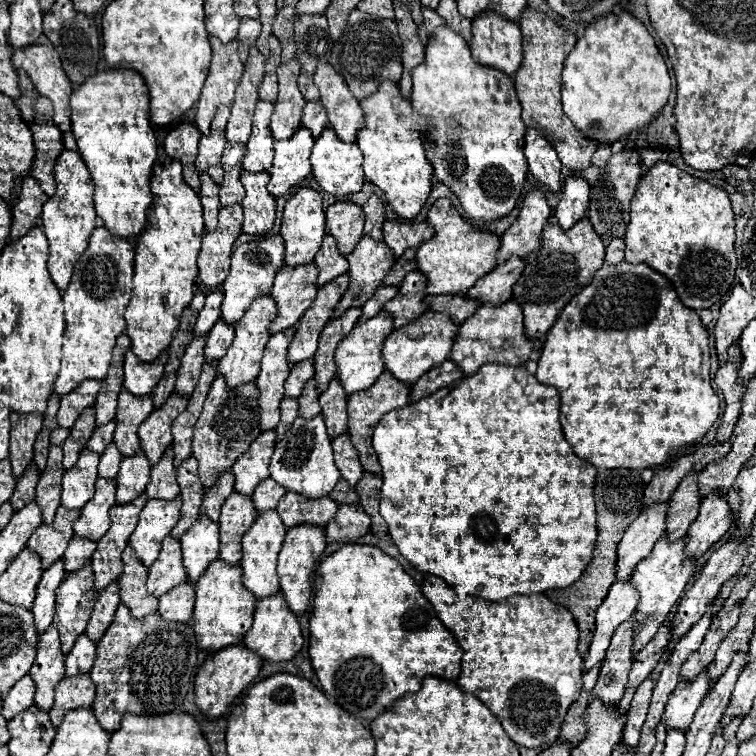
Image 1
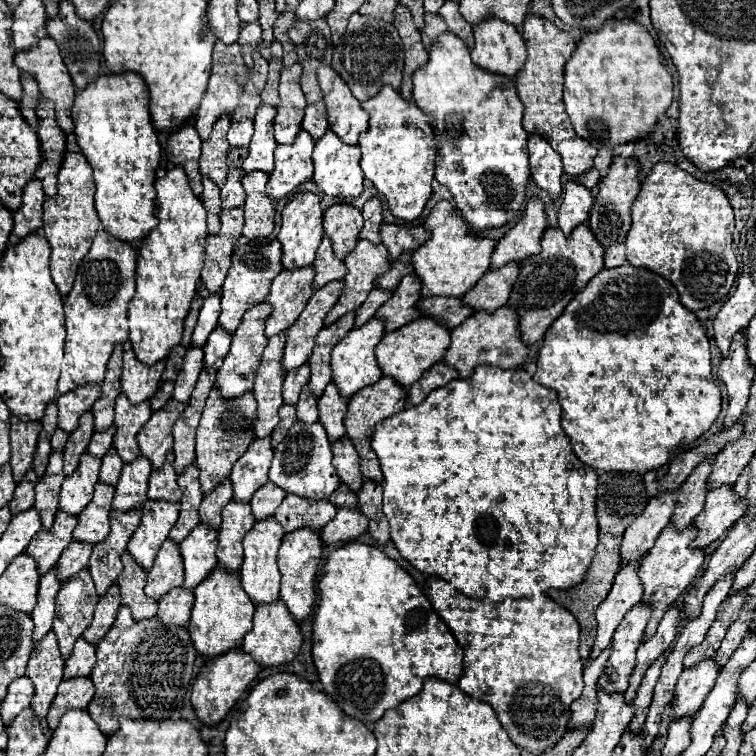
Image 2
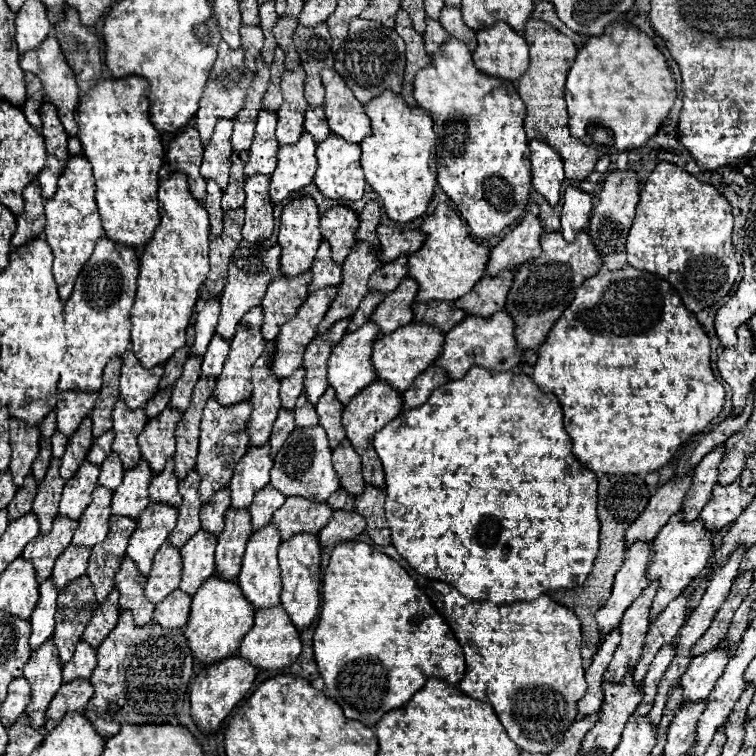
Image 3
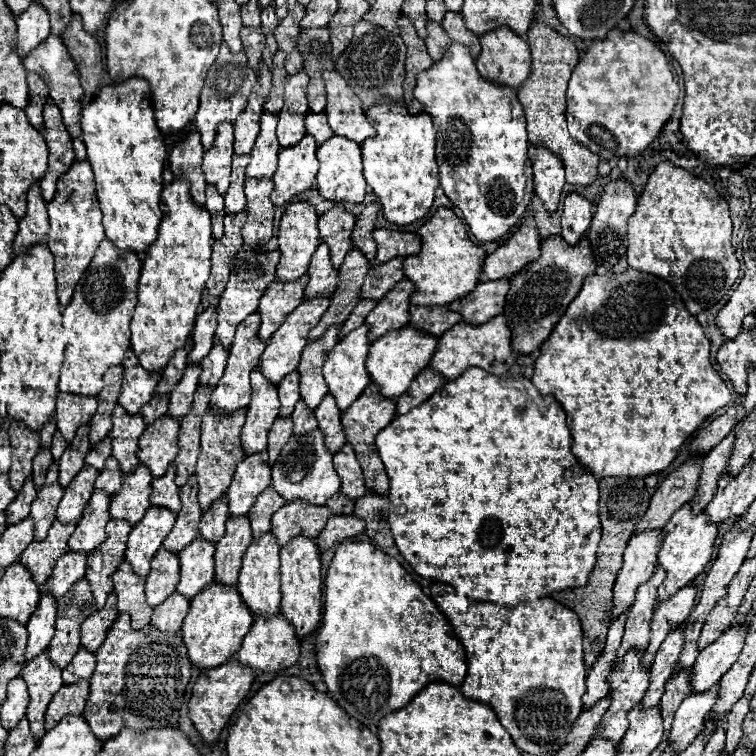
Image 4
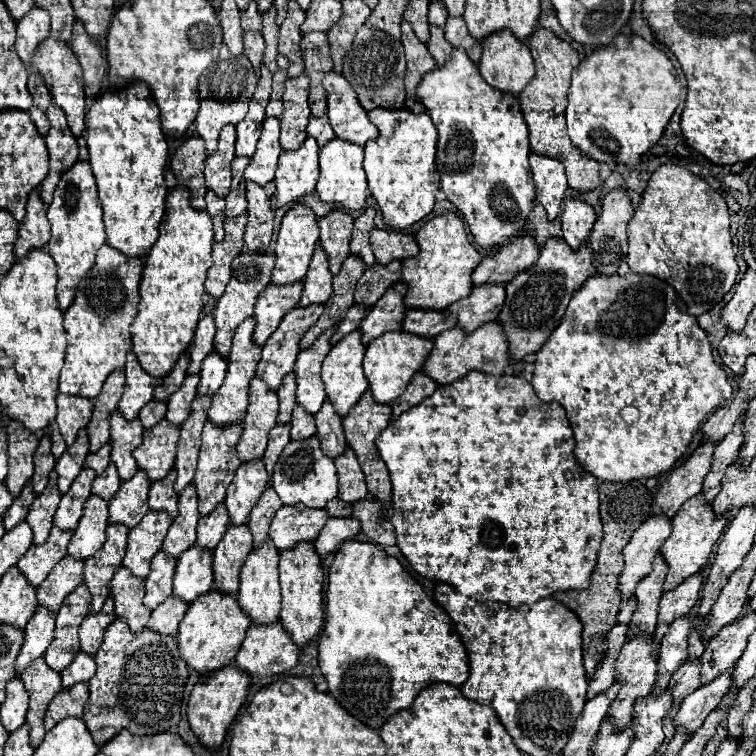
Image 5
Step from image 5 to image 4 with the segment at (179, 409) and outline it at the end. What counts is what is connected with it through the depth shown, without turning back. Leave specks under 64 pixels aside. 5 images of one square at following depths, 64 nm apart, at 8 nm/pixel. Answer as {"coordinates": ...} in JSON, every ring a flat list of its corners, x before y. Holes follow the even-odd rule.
{"coordinates":[[188,364,182,380,178,382,178,386,170,394,170,408,168,408,170,416,180,420,182,416,188,414,188,410,192,406,192,396,198,388,198,378,200,378,200,366,198,364]]}

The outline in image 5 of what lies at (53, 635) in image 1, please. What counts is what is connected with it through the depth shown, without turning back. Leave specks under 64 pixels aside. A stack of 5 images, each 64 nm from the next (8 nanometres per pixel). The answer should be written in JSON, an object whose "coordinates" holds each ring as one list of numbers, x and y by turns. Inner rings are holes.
{"coordinates":[[42,658,34,660,22,674,20,674,28,694,30,694,30,708,26,722,30,724,30,744,36,748,44,740,44,714,50,700,62,690,60,672,54,672]]}

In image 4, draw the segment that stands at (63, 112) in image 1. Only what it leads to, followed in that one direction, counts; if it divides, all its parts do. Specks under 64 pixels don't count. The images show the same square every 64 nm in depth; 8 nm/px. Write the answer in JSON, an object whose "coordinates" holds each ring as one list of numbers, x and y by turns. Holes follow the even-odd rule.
{"coordinates":[[48,36,38,48,34,48,34,52,30,52,30,56,26,56,24,60,24,68,26,68,26,72,34,72,34,74,38,74,38,76,42,76,42,80,46,82,46,86,48,86,48,90,50,90,50,100,52,102,56,102,58,106,62,104,64,108,62,108,62,120,64,120,64,124,66,124,66,128,68,128,68,132,70,132,70,136,72,138,78,138,80,136,80,110,82,110,82,102,80,102,80,98,82,98,82,86,80,86,80,82,78,82,78,70,76,70,76,64,72,62,72,58,68,56,68,52,66,52,66,48,64,48,64,44,60,42,60,38,58,36]]}

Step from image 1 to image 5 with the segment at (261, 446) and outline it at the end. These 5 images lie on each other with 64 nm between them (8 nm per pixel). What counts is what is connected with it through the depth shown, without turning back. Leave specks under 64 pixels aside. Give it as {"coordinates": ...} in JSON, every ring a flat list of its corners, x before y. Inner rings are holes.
{"coordinates":[[262,458,240,464,224,500,232,524,246,524,246,518,266,490,266,484,268,472,262,464]]}

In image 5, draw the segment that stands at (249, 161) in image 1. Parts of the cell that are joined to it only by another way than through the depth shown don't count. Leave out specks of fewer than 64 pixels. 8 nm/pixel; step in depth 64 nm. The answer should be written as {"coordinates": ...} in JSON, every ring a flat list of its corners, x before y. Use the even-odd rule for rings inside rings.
{"coordinates":[[266,116,262,136,260,136,258,146,256,146,256,152,250,158,250,164,248,164,246,172,244,172,246,182,268,184,268,182,274,180,278,156,282,152,278,136,280,136,280,122,276,118,272,118,272,116]]}

